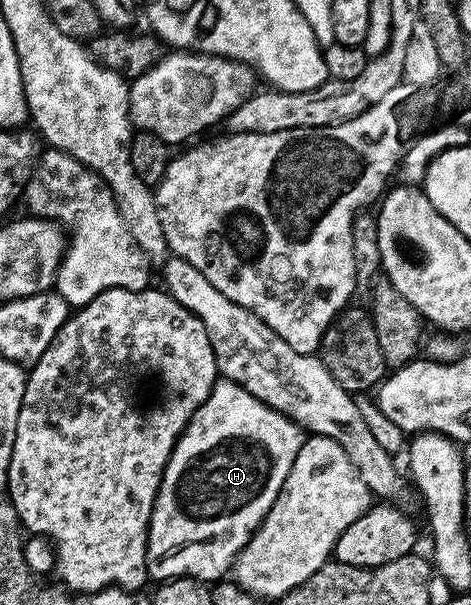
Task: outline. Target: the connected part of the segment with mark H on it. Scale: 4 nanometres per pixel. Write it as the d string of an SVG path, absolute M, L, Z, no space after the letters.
M219 379L214 382L208 399L190 417L190 422L184 427L184 431L178 436L178 442L174 444L172 455L168 459L165 471L162 472L162 482L158 488L158 494L154 500L154 510L150 516L150 530L148 531L148 543L146 544L146 571L151 582L165 583L173 577L195 577L197 581L217 583L231 572L234 559L238 552L252 539L252 535L260 527L260 523L268 515L272 503L280 495L280 487L284 487L284 479L288 479L288 471L296 459L304 440L304 430L295 421L290 421L283 413L277 413L272 407L260 403L244 387L240 387L234 381Z

